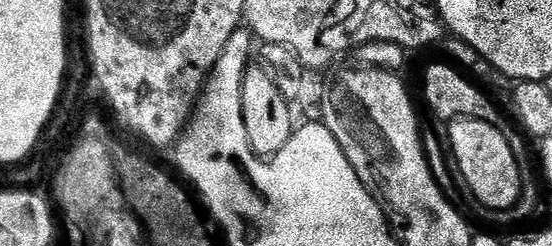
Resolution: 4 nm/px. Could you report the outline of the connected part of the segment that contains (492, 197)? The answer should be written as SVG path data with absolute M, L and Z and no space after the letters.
M460 117L449 122L450 149L454 152L454 161L470 188L470 193L482 205L490 209L509 211L524 196L522 189L523 166L518 164L508 139L500 135L496 127L474 117Z

